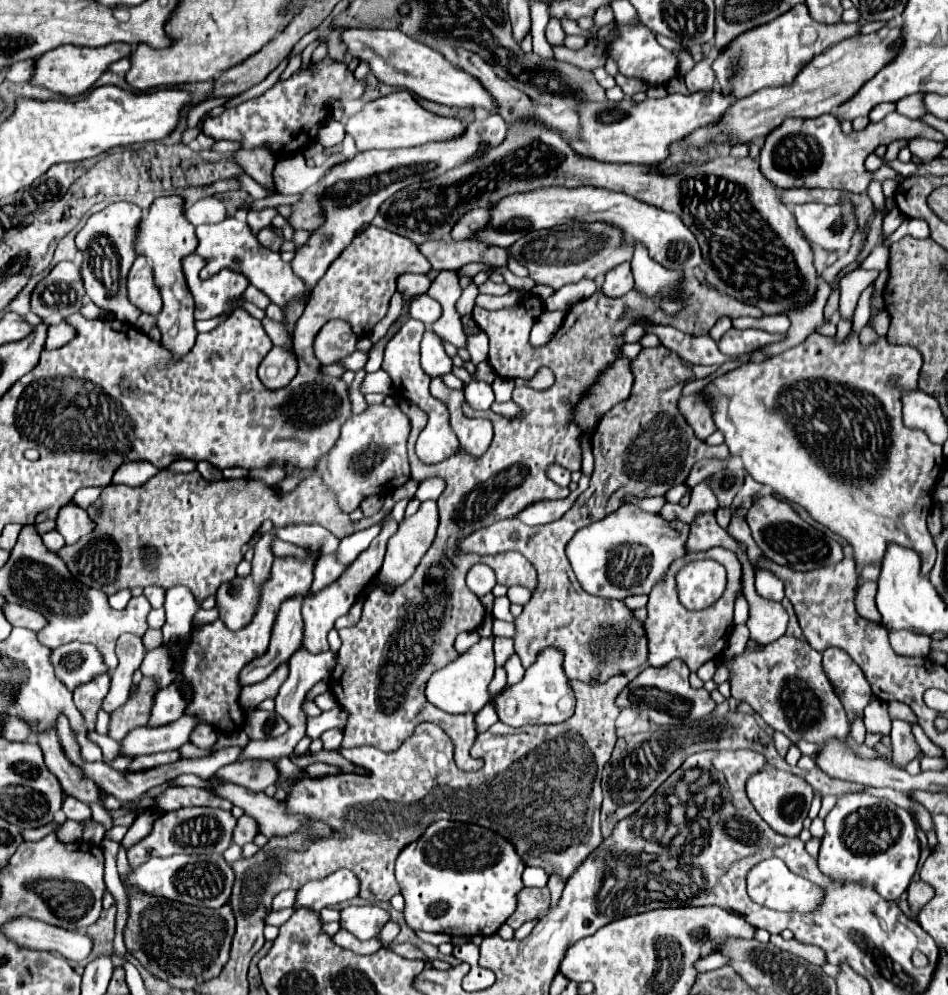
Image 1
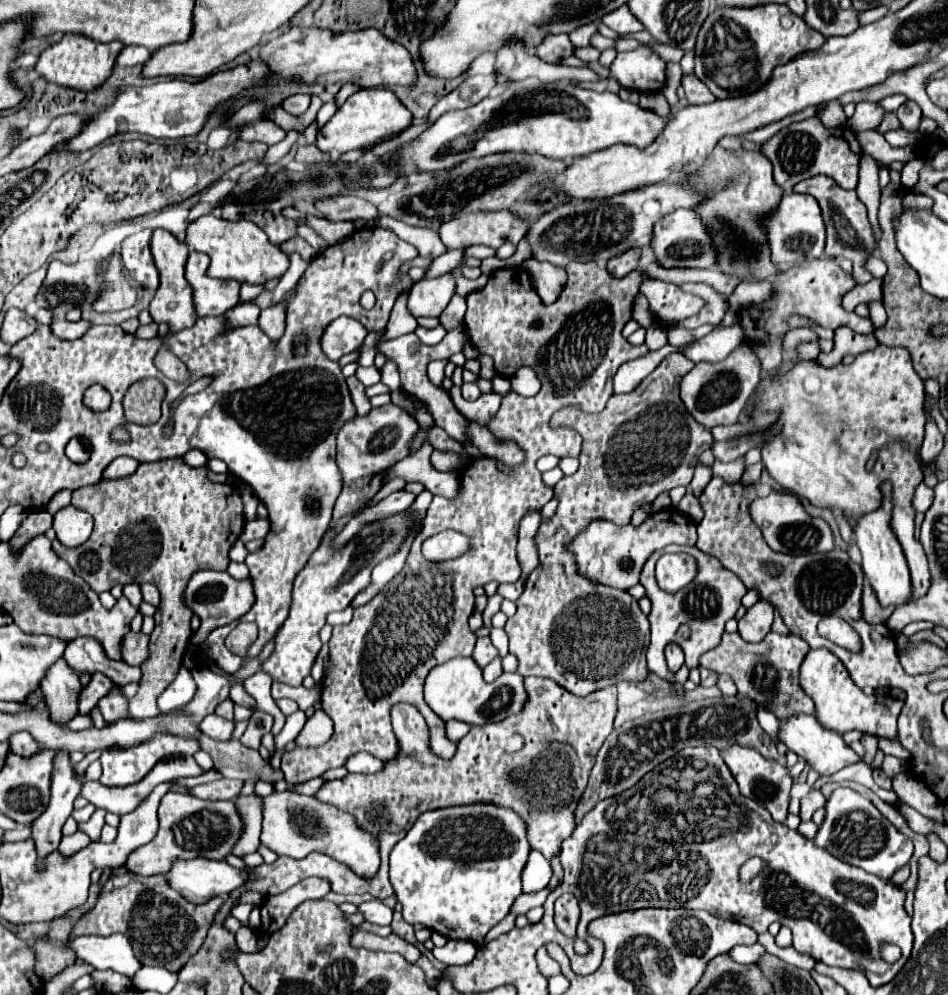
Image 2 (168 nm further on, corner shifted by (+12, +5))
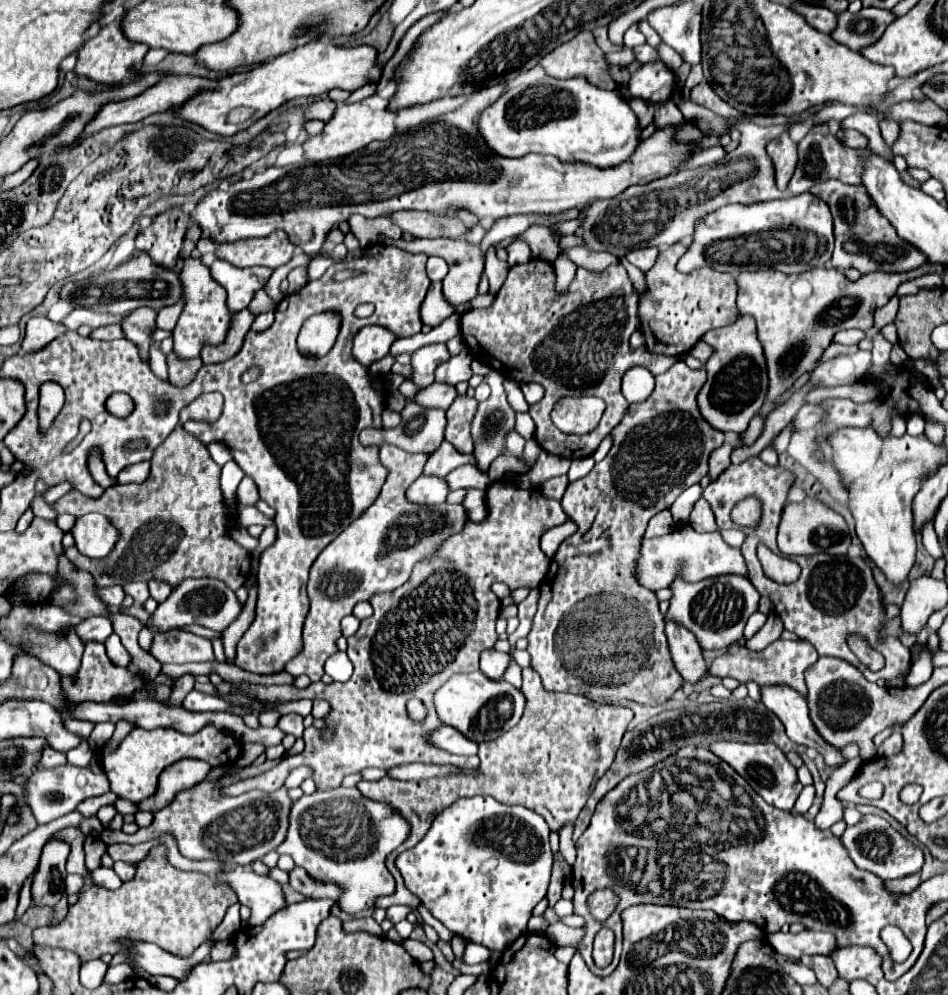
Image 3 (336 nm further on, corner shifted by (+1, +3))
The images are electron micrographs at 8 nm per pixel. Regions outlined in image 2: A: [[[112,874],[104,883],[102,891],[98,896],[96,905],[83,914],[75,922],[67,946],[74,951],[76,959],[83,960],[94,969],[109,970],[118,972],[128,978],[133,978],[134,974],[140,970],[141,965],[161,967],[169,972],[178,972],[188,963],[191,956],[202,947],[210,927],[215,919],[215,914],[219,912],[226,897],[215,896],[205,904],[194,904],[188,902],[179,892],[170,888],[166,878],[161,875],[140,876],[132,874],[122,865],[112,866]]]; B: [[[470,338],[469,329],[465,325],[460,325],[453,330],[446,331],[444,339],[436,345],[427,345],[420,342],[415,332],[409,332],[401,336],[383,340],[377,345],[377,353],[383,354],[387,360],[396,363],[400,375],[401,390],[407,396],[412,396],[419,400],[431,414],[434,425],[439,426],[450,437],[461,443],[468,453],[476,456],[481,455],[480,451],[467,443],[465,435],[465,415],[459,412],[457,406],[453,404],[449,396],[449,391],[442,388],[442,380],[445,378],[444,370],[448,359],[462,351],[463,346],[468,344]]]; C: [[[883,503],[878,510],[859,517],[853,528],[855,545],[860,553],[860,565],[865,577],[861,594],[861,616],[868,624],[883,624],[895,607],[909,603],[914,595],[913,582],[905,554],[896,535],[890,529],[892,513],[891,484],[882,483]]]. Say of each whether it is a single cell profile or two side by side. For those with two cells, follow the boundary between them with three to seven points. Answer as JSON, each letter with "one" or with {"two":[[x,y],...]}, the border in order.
{"A":{"two":[[69,939],[83,934],[106,936],[112,933],[121,933],[129,941],[140,965]]},"B":{"two":[[447,360],[435,359],[426,366],[426,374],[429,381],[436,387],[442,388]]},"C":{"two":[[866,582],[873,589],[877,601],[881,605],[884,607],[894,607]]}}

